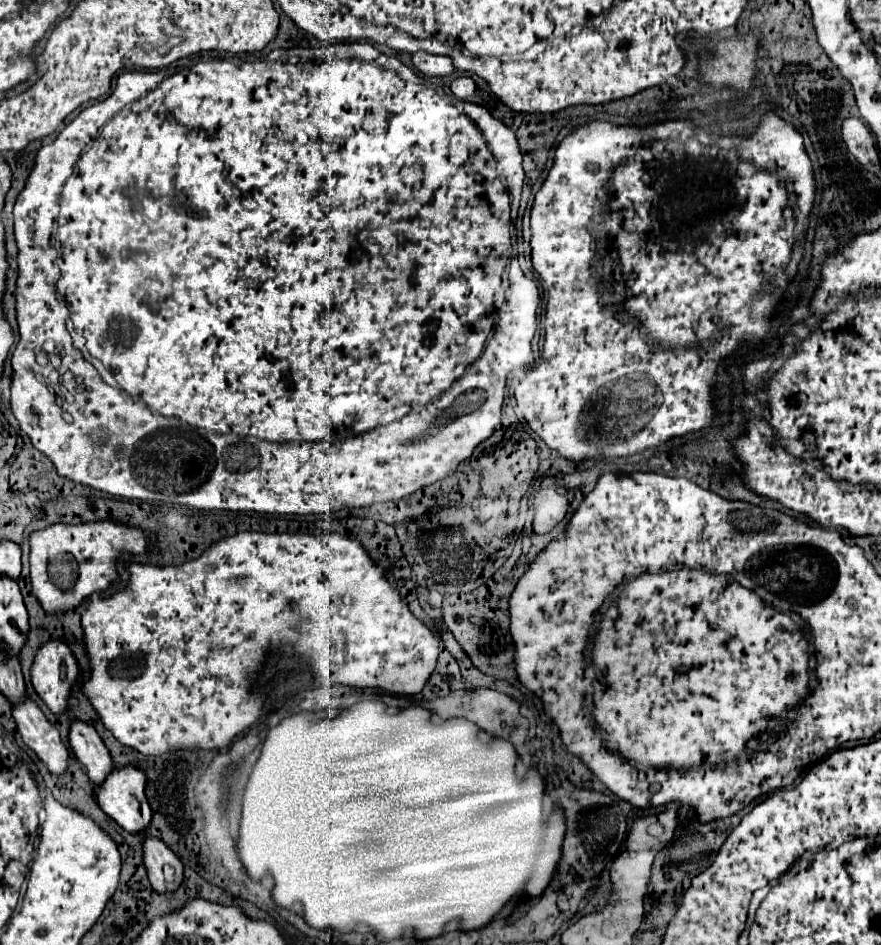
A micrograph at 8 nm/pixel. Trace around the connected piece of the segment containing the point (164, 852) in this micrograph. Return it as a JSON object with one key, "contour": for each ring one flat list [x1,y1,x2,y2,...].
{"contour":[[146,835,142,839,142,845,144,845,144,855,142,855,144,867,146,867,146,873,148,873,152,887,158,893,178,889,182,883,182,877,184,877,180,859,158,837]]}

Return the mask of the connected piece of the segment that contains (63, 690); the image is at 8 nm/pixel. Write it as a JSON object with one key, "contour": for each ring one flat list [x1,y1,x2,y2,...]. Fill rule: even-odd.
{"contour":[[48,641,36,651,30,677,36,693,52,709,52,713,60,713,66,709,70,687,74,687,80,679,80,671,66,643]]}

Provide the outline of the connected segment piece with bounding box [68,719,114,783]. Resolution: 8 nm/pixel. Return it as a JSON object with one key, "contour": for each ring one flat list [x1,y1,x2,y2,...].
{"contour":[[74,719,68,729,68,741,72,755,86,767,86,773,92,783,104,781,104,777,114,769,110,751,106,749,92,725]]}

